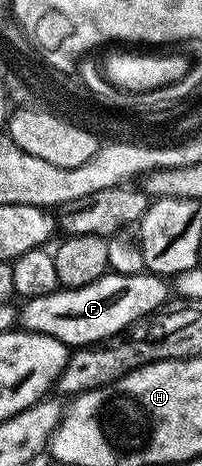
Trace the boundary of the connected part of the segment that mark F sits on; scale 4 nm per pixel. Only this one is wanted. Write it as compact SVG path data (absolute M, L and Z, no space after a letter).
M108 271L101 279L89 283L89 287L77 287L76 289L60 288L49 295L33 297L22 302L17 317L22 328L29 333L49 335L53 339L61 339L68 347L80 345L95 345L113 334L121 332L127 325L133 324L137 319L148 317L151 313L160 312L168 304L169 285L164 278L146 271L137 275L121 275Z

